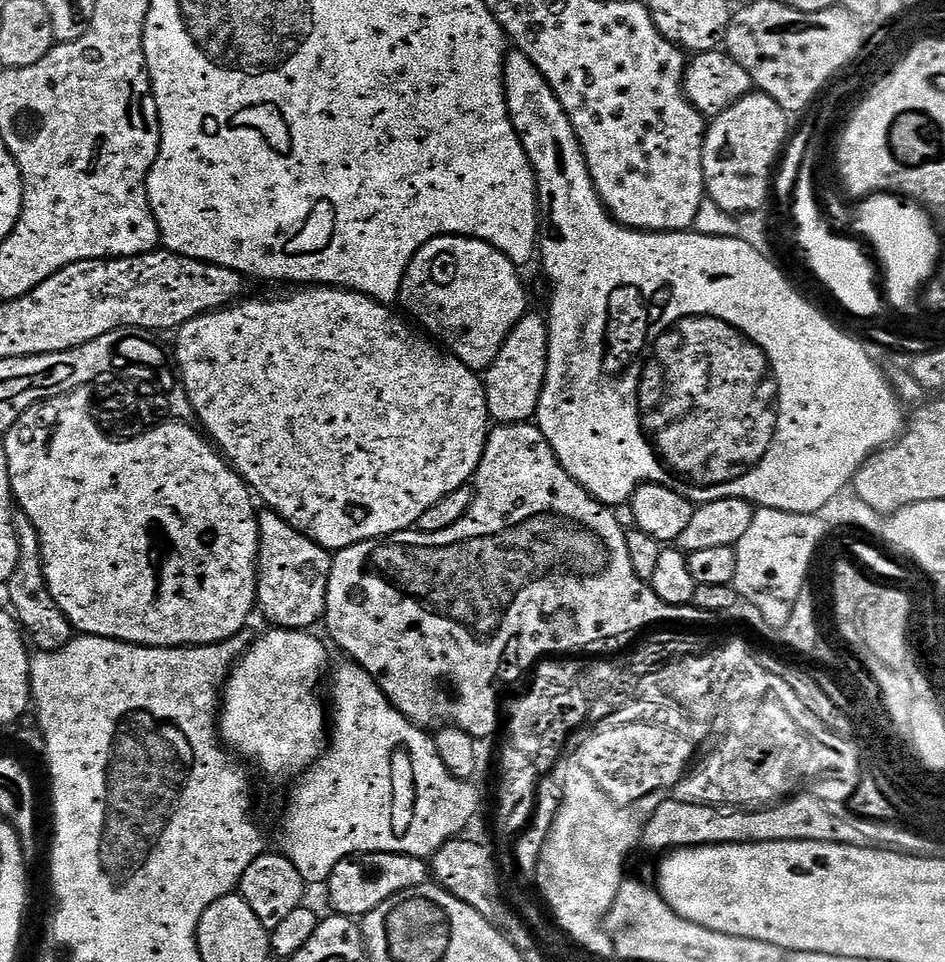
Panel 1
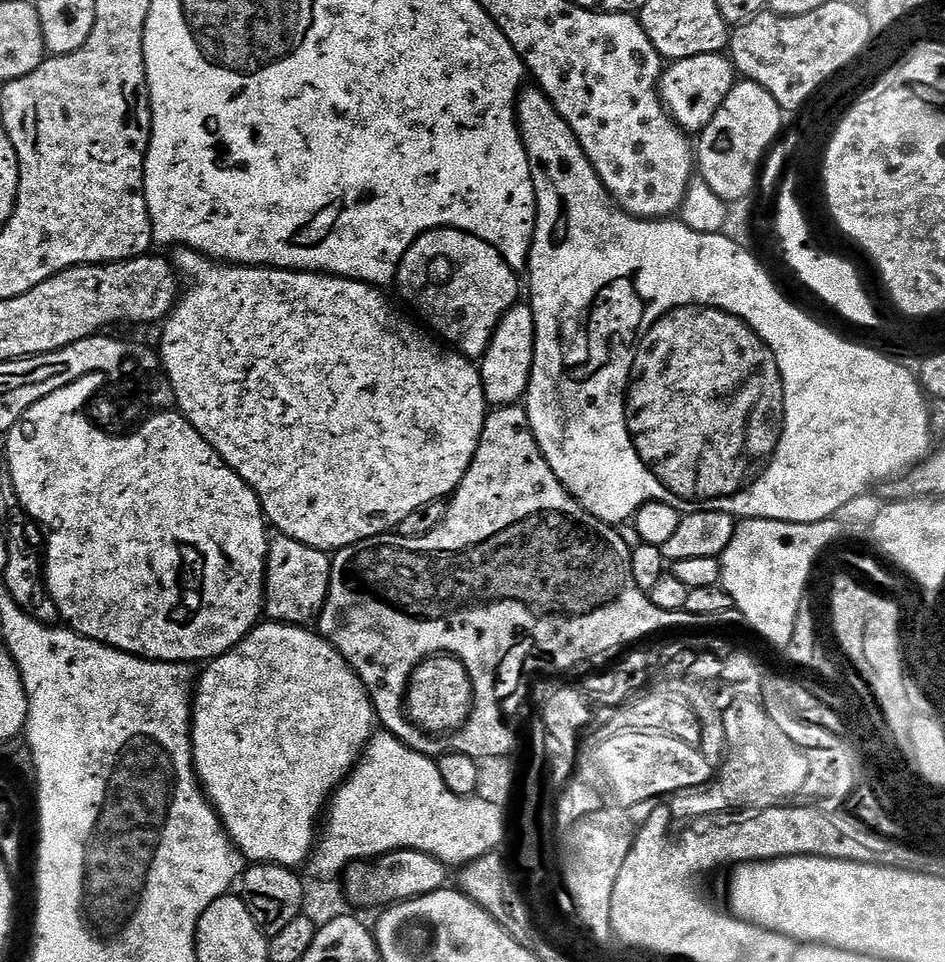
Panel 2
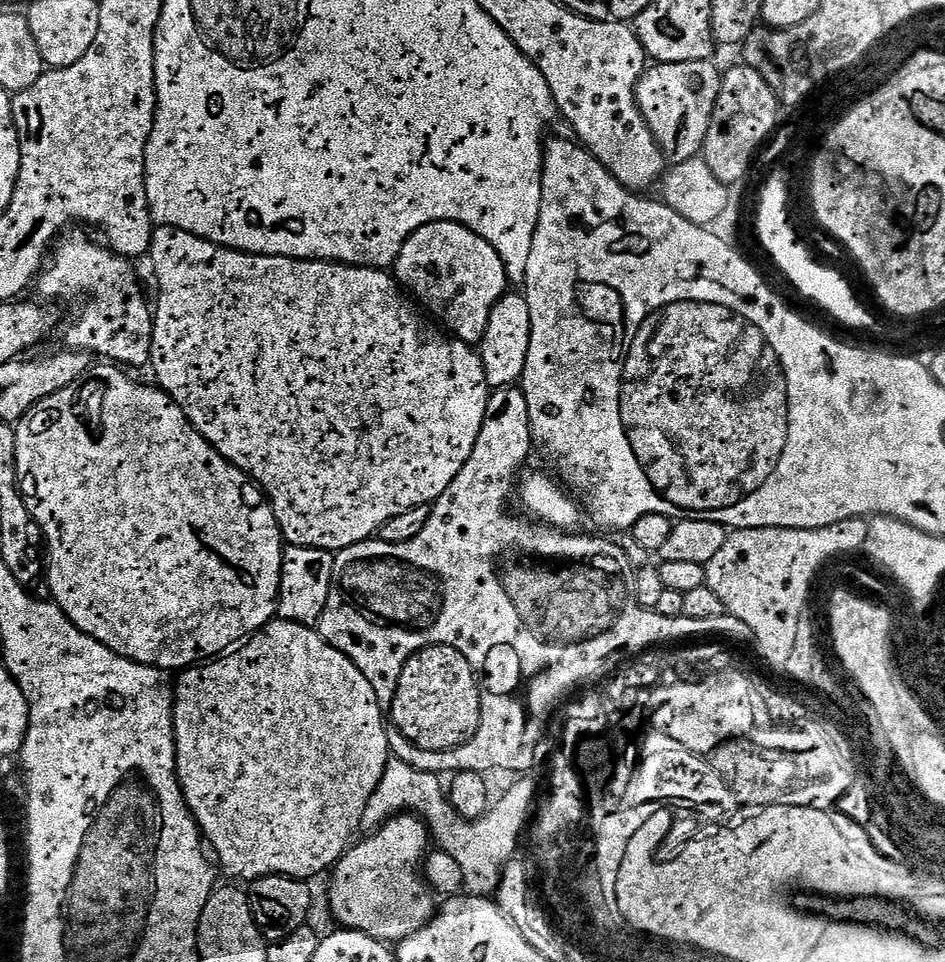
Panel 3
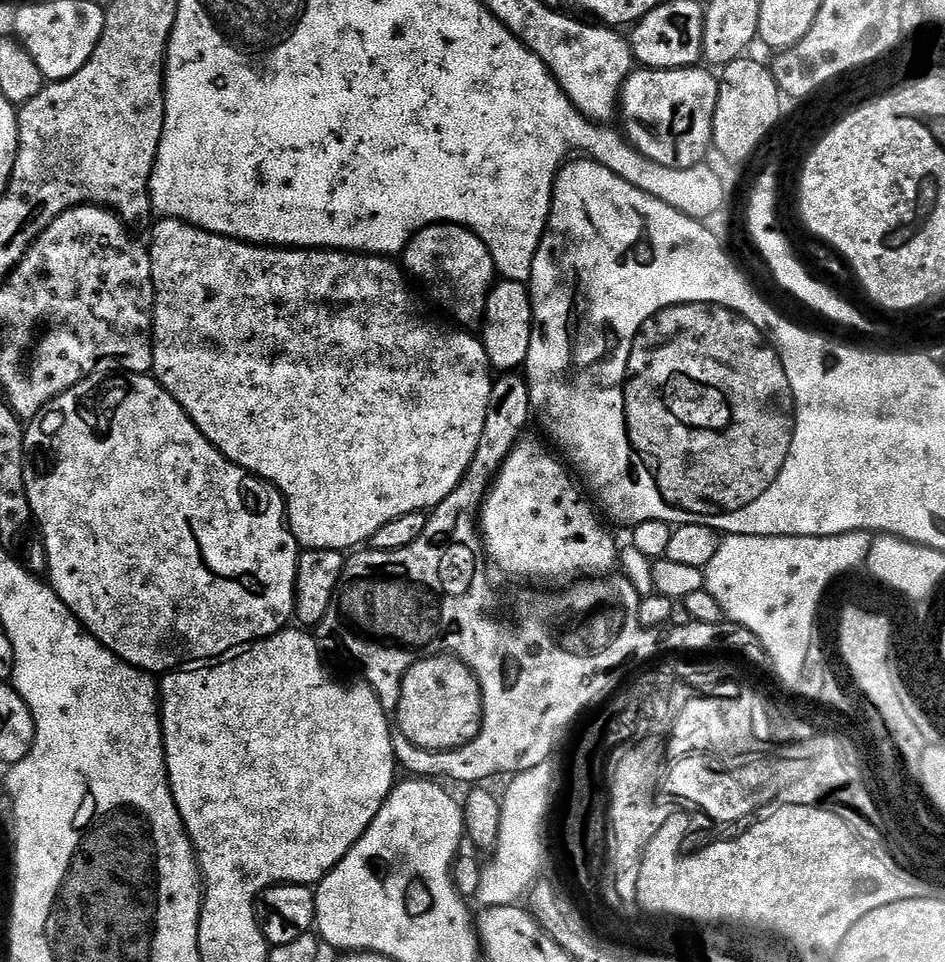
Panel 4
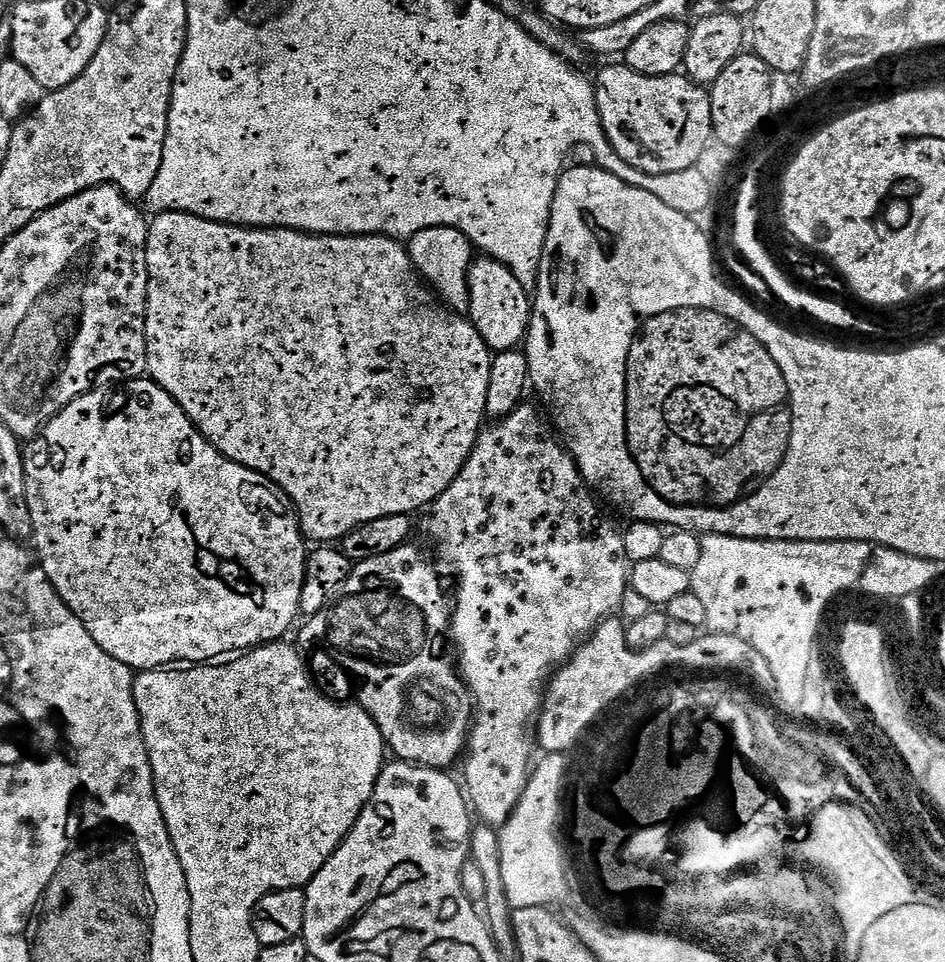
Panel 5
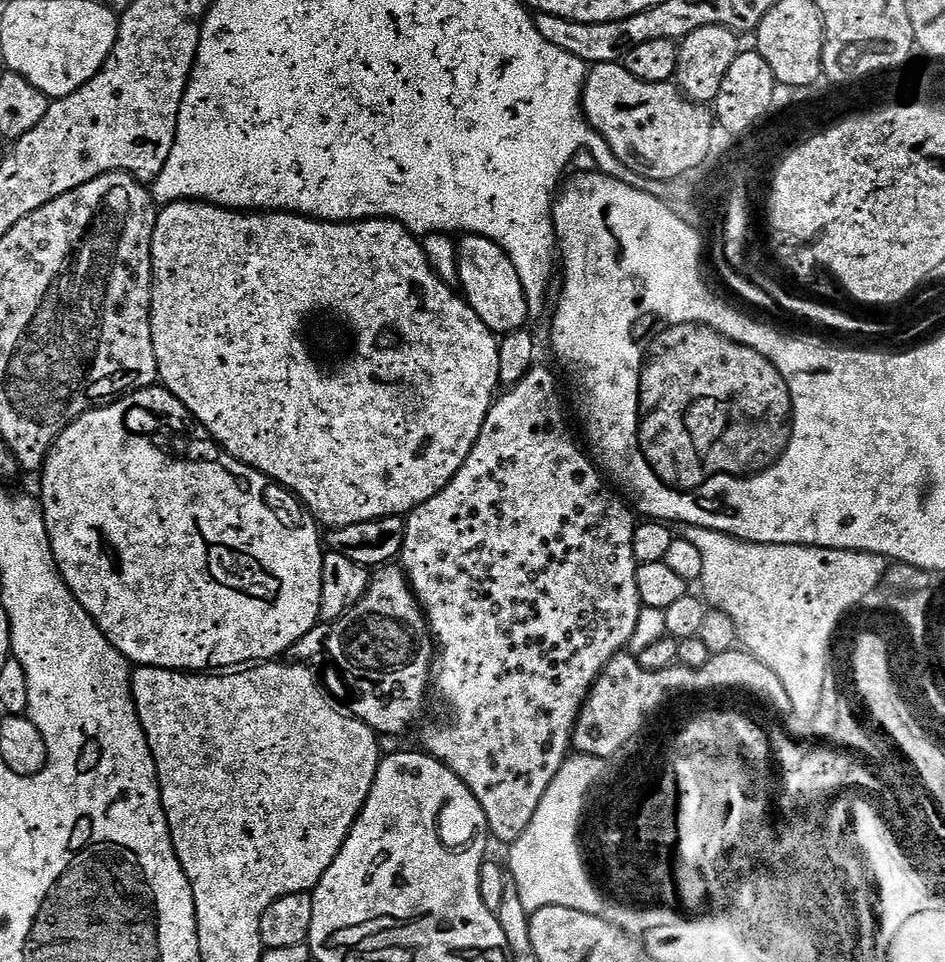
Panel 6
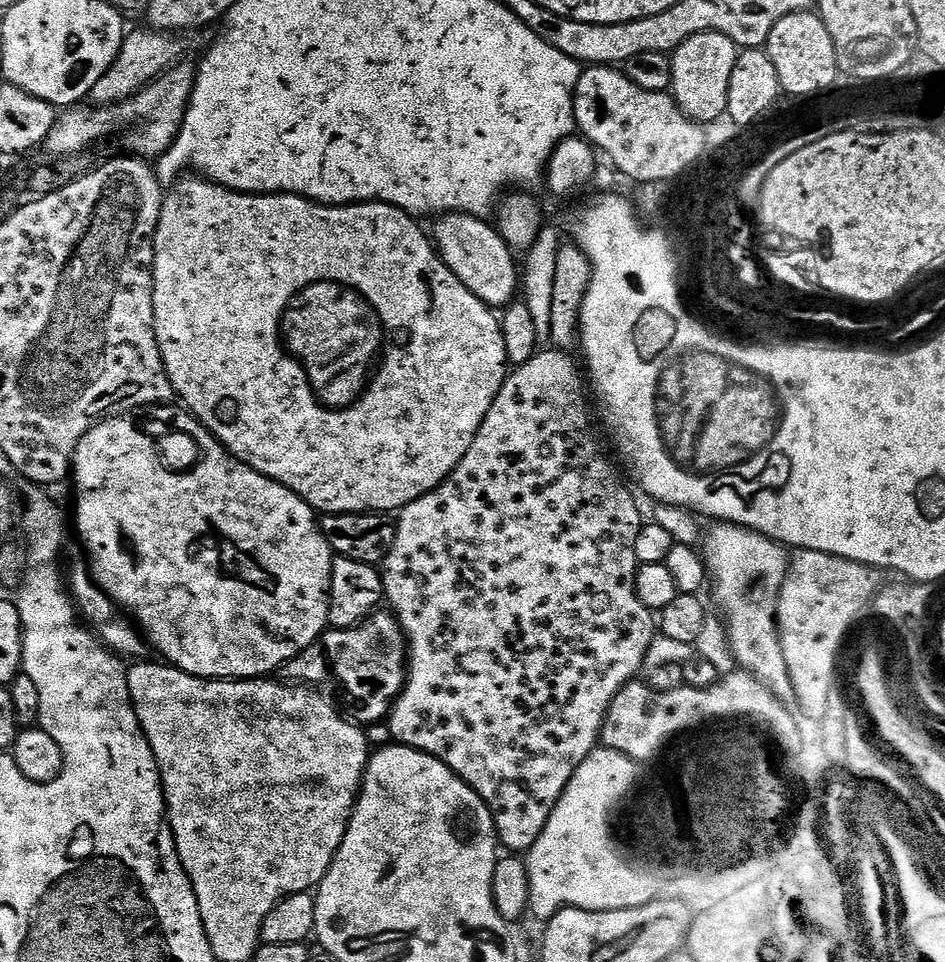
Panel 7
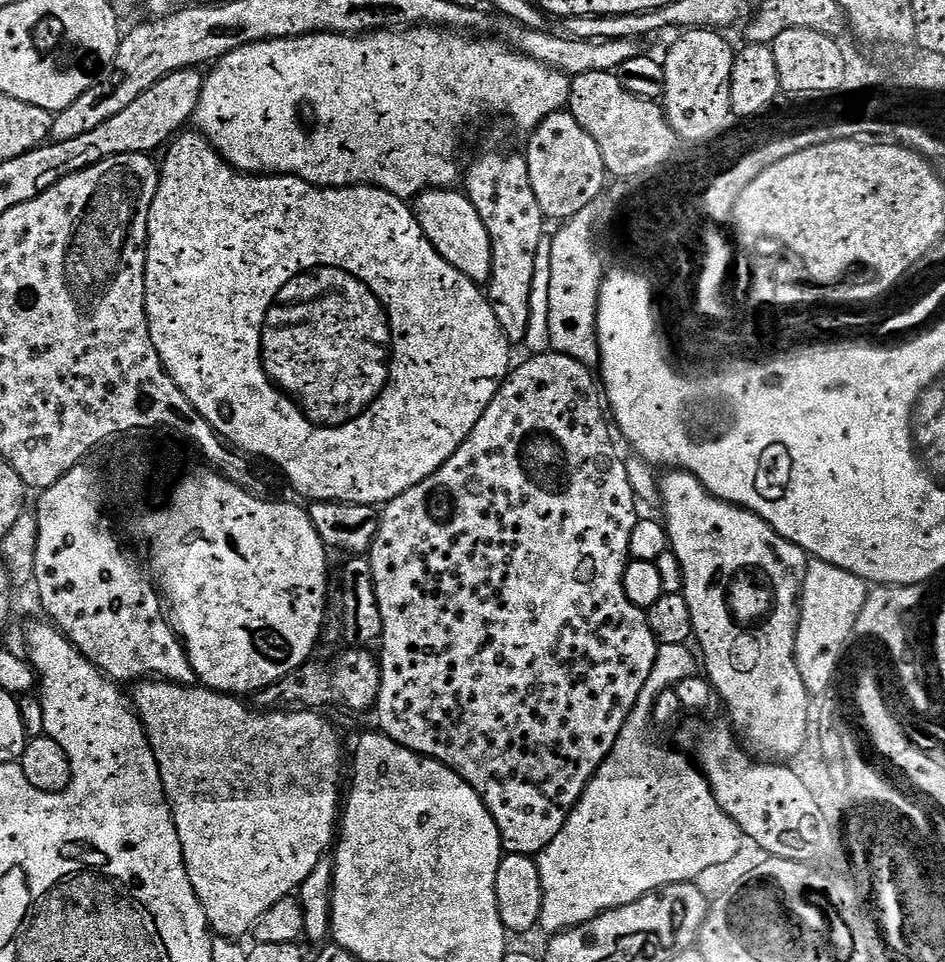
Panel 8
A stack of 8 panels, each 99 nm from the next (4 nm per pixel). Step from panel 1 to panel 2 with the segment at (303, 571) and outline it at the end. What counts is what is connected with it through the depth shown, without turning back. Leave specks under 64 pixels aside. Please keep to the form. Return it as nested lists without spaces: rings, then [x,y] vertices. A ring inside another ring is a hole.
[[[273,535],[268,546],[268,567],[264,570],[264,616],[277,624],[311,625],[311,620],[313,623],[324,608],[331,577],[332,562],[329,553],[320,552],[289,536]]]

